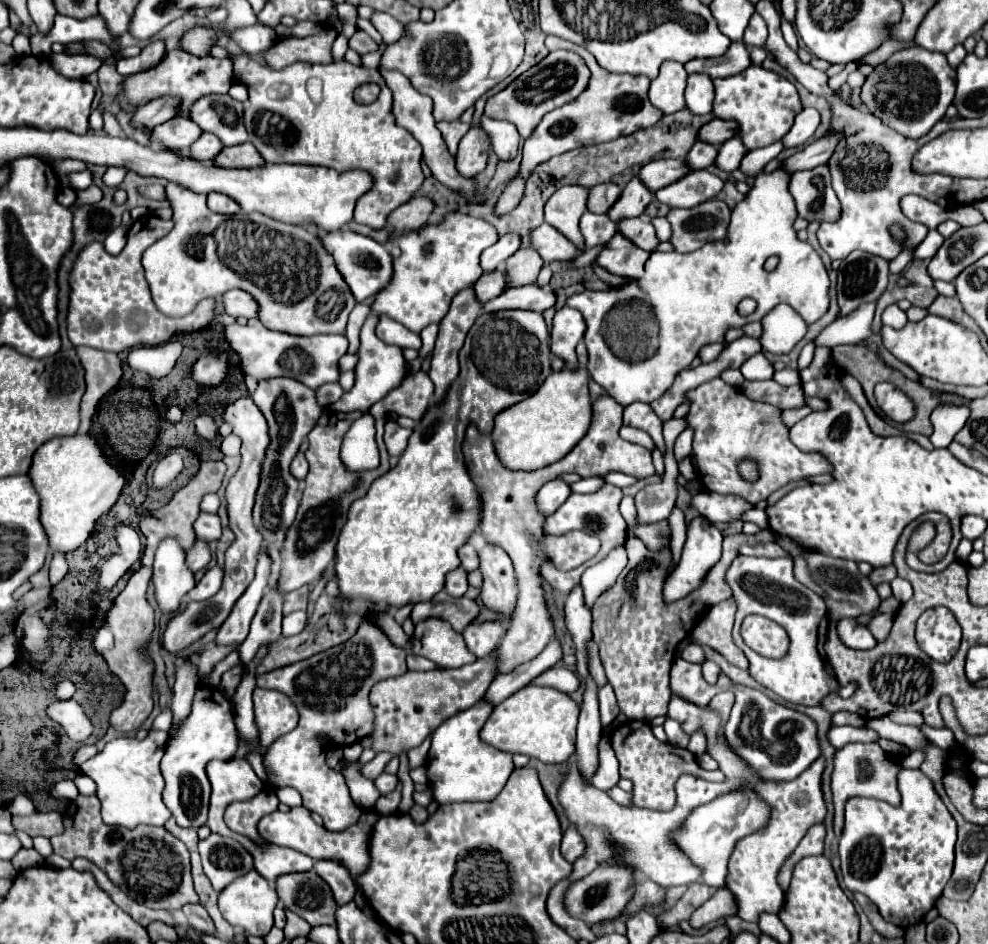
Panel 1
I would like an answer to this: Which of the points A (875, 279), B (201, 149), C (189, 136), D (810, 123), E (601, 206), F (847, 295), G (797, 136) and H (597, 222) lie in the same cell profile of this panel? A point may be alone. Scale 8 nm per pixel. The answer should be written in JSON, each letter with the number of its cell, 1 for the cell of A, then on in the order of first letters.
{"A":1,"B":2,"C":3,"D":4,"E":5,"F":1,"G":4,"H":6}

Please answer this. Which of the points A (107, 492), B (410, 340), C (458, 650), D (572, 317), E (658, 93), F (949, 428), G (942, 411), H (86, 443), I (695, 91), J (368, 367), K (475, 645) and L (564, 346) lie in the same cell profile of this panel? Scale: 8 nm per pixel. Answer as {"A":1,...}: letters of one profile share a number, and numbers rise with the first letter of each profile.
{"A":1,"B":2,"C":3,"D":4,"E":5,"F":6,"G":6,"H":1,"I":7,"J":8,"K":9,"L":4}

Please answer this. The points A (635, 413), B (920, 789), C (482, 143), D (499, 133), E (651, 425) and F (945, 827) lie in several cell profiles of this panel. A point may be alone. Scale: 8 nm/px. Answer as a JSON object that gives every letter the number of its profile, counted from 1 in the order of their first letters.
{"A":1,"B":2,"C":3,"D":4,"E":1,"F":2}

